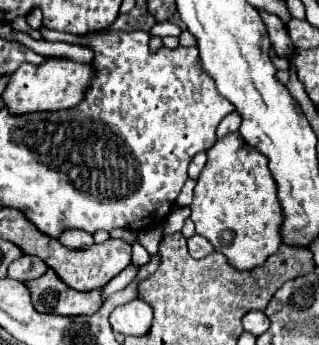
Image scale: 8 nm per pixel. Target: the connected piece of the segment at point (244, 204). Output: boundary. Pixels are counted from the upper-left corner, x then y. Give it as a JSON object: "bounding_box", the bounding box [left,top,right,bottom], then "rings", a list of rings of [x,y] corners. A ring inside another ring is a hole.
{"bounding_box":[190,132,282,268],"rings":[[[238,132],[219,139],[208,150],[208,162],[198,176],[190,208],[196,234],[208,238],[214,250],[222,252],[234,268],[260,266],[282,242],[282,236],[278,236],[282,208],[278,208],[276,184],[270,176],[268,160],[258,150],[248,150]]]}

